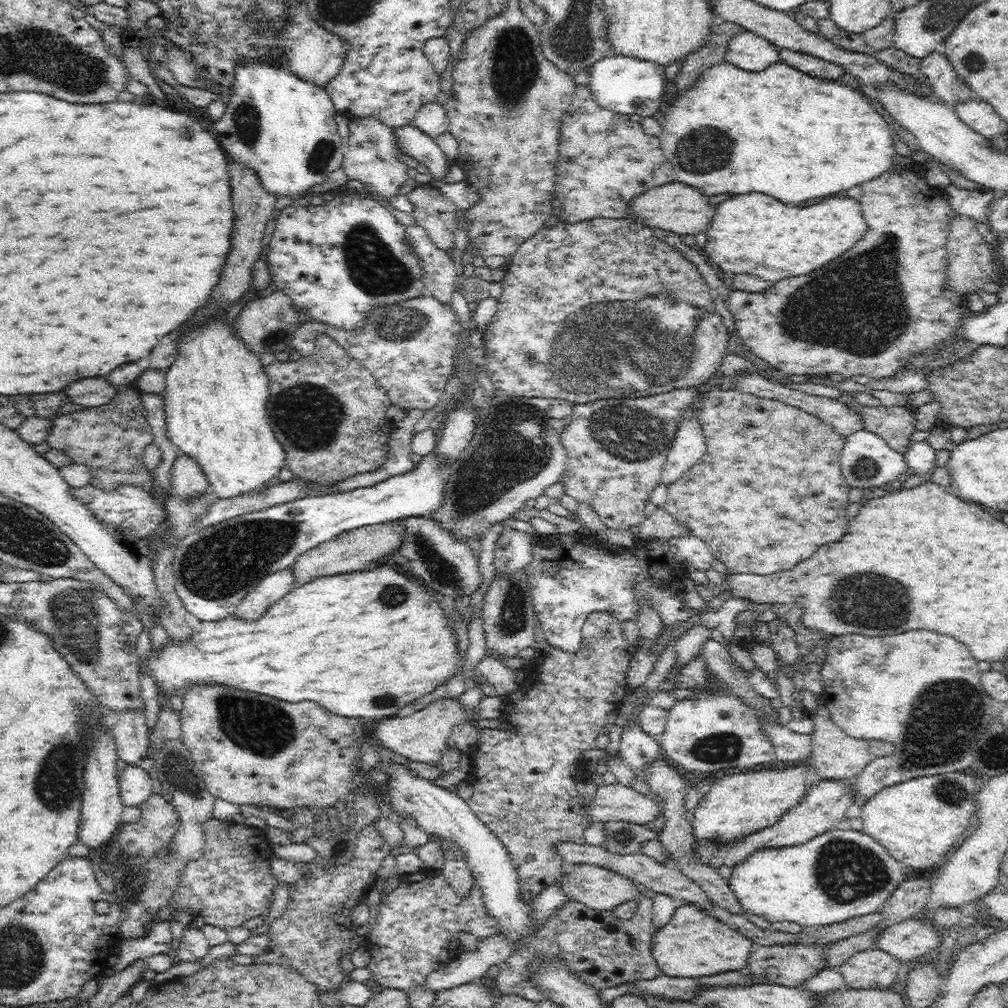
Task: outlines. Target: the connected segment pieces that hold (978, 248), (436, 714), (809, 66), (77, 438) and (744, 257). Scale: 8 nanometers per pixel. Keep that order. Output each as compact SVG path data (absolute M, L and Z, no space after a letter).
M956 215L956 218L948 224L948 289L954 289L961 296L978 293L991 285L992 272L994 272L994 248L987 243L978 232L978 224L974 218L965 215Z
M442 698L434 700L428 706L406 716L406 718L388 717L377 720L376 736L380 744L401 754L414 762L438 764L447 750L447 740L452 729L469 718L469 712L459 698Z
M777 48L777 53L781 58L781 62L786 63L788 66L823 79L838 81L842 74L845 73L841 66L832 62L826 62L804 52Z
M123 388L108 404L57 415L51 419L47 443L66 453L71 461L88 465L92 474L90 483L96 487L110 490L130 484L150 491L153 475L142 460L142 453L151 441L151 431L139 394L133 388Z
M752 192L752 194L740 194L734 198L728 198L716 206L716 218L712 218L710 222L710 228L707 230L708 239L701 252L717 270L734 274L740 274L740 272L756 274L773 284L791 276L808 274L828 264L830 260L850 250L867 231L868 226L863 218L861 202L850 197L832 198L830 196L814 206L790 208L768 194Z

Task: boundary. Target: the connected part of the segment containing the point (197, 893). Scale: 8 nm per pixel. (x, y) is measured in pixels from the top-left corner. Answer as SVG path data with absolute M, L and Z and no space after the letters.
M208 818L204 822L203 856L186 864L165 909L169 914L190 909L201 924L225 931L243 926L255 916L269 915L274 890L280 881L271 874L274 857L271 844L262 830L237 824L232 819Z

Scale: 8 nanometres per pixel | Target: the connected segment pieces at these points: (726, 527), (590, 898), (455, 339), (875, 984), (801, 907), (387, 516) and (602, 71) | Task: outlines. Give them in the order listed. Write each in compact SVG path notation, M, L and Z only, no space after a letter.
M714 387L699 397L694 415L699 420L705 440L704 458L690 468L690 472L682 474L676 482L667 486L667 501L663 505L670 516L674 517L683 527L702 539L709 547L715 558L726 564L727 573L730 574L757 574L760 576L772 574L781 570L790 570L803 560L808 560L819 548L828 542L838 542L846 532L846 507L848 492L851 487L841 473L839 465L840 451L844 448L845 436L838 434L833 427L822 422L818 417L790 406L782 401L762 399L756 395L744 392L740 388L722 390Z
M565 863L561 882L564 891L568 893L568 898L577 900L596 910L614 911L619 904L638 900L641 896L641 888L631 878L591 864Z
M422 295L392 306L376 307L355 331L307 319L295 328L289 350L299 352L302 357L311 355L316 333L326 333L374 375L392 405L408 411L412 408L427 411L438 404L452 376L458 346L463 342L459 329L458 317L450 305Z
M877 947L856 952L839 966L845 986L850 989L888 990L896 980L901 961Z
M837 829L801 845L758 850L733 867L729 886L746 910L764 916L770 923L789 921L813 929L878 912L905 879L904 864L892 858L871 836L854 829Z
M432 452L416 464L414 470L406 474L391 476L384 482L378 482L369 487L362 487L351 491L324 495L308 495L292 502L282 503L263 511L248 514L219 522L208 528L198 529L194 524L188 527L186 536L175 546L173 558L173 573L175 589L184 603L186 610L200 620L220 620L228 614L236 612L238 602L256 588L264 577L290 567L296 558L307 550L326 541L336 538L336 535L346 533L352 529L359 529L364 525L375 525L406 517L428 516L439 509L445 497L443 489L443 470L445 464Z
M611 53L610 56L597 60L589 68L587 87L596 104L604 110L618 114L639 114L645 116L660 116L662 96L665 94L664 66L658 66L647 60L632 56L622 56Z

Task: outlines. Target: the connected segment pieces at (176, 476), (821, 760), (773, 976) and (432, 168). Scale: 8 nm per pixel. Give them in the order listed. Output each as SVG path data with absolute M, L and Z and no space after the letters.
M181 453L171 468L172 493L184 499L199 497L210 491L210 483L204 469L192 455Z
M823 700L818 702L816 714L812 718L814 728L811 734L809 765L814 767L821 779L836 781L855 780L857 775L860 774L859 772L875 758L870 751L873 741L857 739L845 733L838 724L833 722L831 713Z
M779 942L775 945L764 945L749 954L747 970L752 972L753 976L766 978L771 983L778 983L787 987L799 987L819 971L826 968L825 952L823 951L829 944L820 944L814 942L805 944L805 942L790 942L784 945Z
M410 125L394 129L393 135L402 153L420 162L421 169L436 177L436 180L443 178L448 166L444 153L433 138Z

